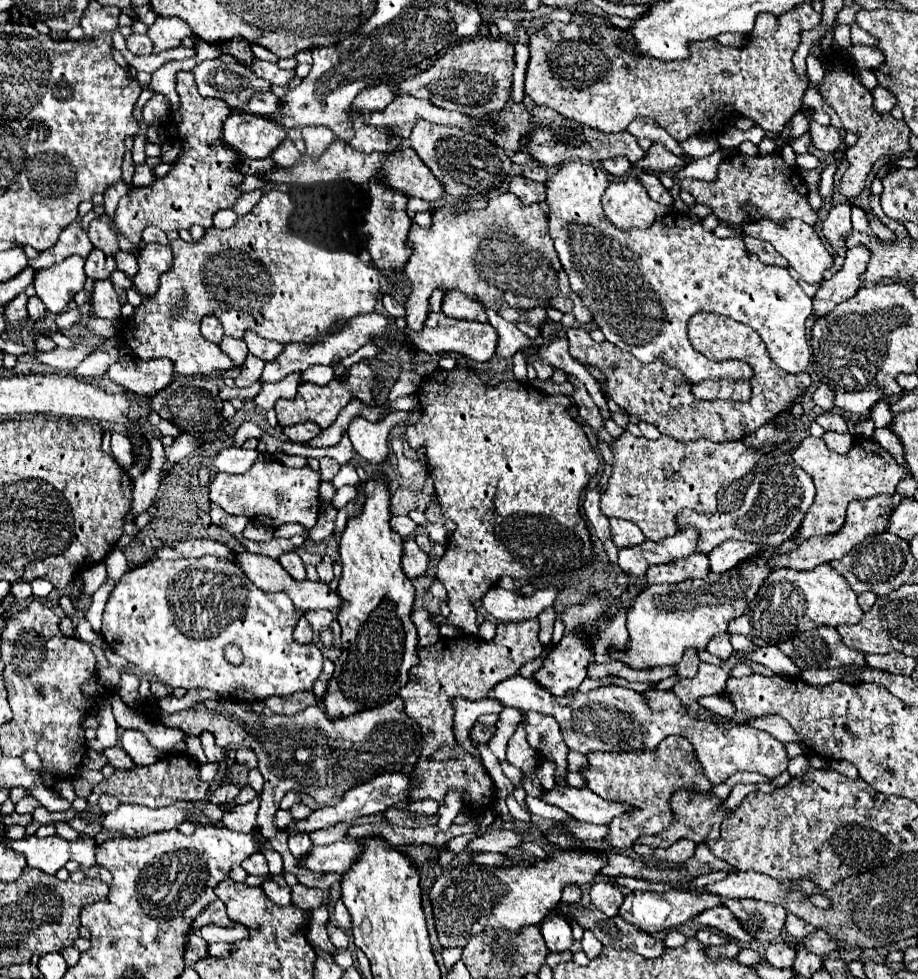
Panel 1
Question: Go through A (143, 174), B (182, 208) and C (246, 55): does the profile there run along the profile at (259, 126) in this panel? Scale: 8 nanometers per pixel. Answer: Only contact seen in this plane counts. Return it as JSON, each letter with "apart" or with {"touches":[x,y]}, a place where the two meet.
{"A":"apart","B":{"touches":[223,142]},"C":"apart"}

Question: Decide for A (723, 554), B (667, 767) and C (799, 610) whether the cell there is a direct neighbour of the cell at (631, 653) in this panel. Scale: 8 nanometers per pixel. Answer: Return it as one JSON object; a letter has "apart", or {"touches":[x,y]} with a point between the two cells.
{"A":{"touches":[740,564]},"B":"apart","C":{"touches":[748,602]}}

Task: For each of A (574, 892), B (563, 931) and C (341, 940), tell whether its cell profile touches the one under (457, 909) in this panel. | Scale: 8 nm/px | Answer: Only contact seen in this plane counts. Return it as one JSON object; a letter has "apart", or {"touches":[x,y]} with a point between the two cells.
{"A":{"touches":[568,885]},"B":{"touches":[543,918]},"C":"apart"}

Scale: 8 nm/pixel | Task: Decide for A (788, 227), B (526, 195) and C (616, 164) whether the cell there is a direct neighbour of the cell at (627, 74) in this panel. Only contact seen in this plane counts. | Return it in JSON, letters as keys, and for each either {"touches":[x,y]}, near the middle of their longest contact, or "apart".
{"A":"apart","B":"apart","C":"apart"}

